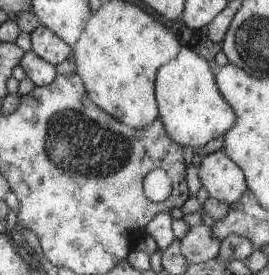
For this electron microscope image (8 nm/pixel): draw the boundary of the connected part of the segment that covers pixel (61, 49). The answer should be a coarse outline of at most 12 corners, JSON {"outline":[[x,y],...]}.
{"outline":[[40,24],[31,50],[53,65],[72,52],[65,40]]}

